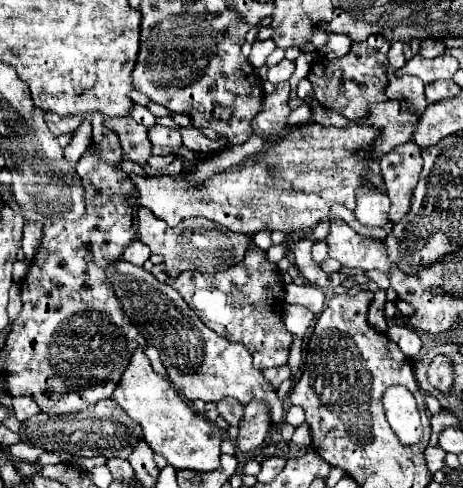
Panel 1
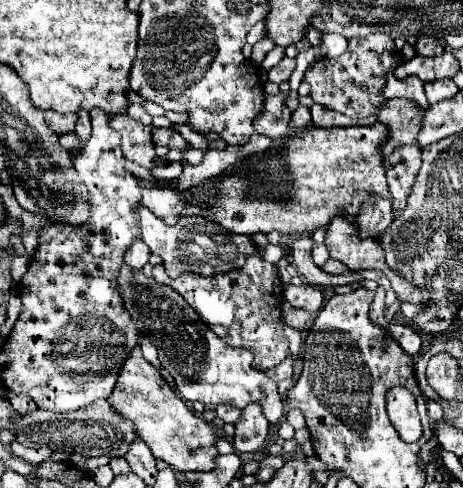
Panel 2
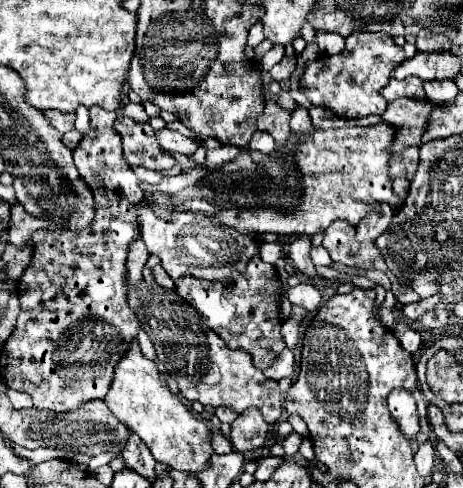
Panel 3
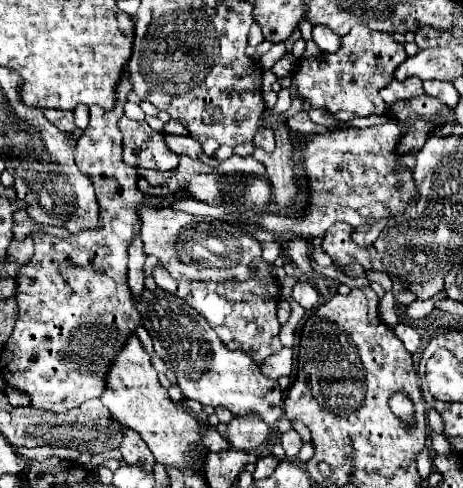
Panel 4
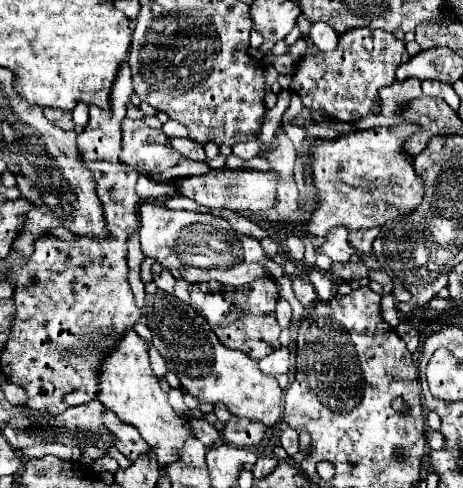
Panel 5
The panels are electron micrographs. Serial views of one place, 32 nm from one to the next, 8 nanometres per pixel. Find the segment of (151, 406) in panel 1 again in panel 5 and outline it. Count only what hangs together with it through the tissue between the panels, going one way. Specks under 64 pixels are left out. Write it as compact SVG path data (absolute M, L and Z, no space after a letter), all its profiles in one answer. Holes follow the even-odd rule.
M126 330L118 348L110 356L106 356L98 380L102 388L98 400L124 424L134 426L142 434L146 444L154 450L156 460L162 466L180 462L184 442L194 436L190 430L190 418L178 414L170 406L168 394L162 390L158 376L150 368L148 346L144 344L144 340L140 340L140 336L134 330Z

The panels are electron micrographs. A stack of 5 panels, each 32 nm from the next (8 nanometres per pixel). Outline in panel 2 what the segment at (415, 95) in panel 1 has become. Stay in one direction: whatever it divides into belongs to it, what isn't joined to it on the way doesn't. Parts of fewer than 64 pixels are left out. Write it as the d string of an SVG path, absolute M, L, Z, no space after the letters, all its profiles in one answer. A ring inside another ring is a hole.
M394 74L388 76L388 86L396 86L396 98L406 98L416 102L420 108L428 108L426 94L424 94L424 82L416 76L406 76L398 80Z

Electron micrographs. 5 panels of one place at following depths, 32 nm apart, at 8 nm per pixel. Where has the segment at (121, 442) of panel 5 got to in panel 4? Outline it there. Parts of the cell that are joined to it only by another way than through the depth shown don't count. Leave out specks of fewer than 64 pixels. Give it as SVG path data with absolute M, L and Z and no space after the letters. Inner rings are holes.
M124 428L122 434L124 434L124 442L120 444L122 458L124 458L130 466L138 464L138 466L144 468L146 472L152 470L154 464L156 464L156 460L154 460L154 456L152 456L152 452L146 448L144 440L138 436L138 432L134 432L134 430L130 430L130 428Z

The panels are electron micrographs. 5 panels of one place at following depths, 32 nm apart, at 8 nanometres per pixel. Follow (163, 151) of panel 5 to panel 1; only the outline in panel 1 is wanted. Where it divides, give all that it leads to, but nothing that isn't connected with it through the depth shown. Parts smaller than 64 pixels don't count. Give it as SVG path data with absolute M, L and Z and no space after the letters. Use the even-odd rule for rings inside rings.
M106 118L104 122L118 134L123 154L128 156L128 160L146 164L146 160L152 156L148 128L134 122L132 118Z

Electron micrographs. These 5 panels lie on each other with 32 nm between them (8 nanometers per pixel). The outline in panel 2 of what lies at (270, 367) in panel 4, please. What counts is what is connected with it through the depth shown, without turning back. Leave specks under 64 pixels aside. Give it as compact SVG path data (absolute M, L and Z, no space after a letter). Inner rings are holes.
M290 356L284 360L284 364L272 368L272 370L268 372L268 376L270 376L274 382L280 382L280 380L284 380L284 378L290 378L290 376L292 376L292 360L290 360Z

